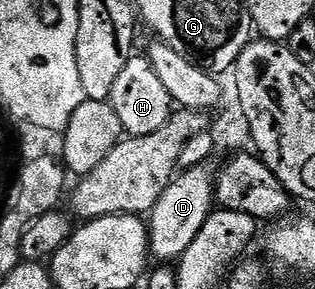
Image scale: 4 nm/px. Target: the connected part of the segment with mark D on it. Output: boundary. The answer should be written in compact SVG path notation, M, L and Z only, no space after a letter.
M205 166L192 167L175 174L170 180L168 189L160 193L160 201L156 201L154 208L148 212L148 230L150 233L150 253L158 261L178 261L183 253L196 240L196 235L200 229L204 228L204 223L210 214L216 210L216 179L213 174L206 172Z

